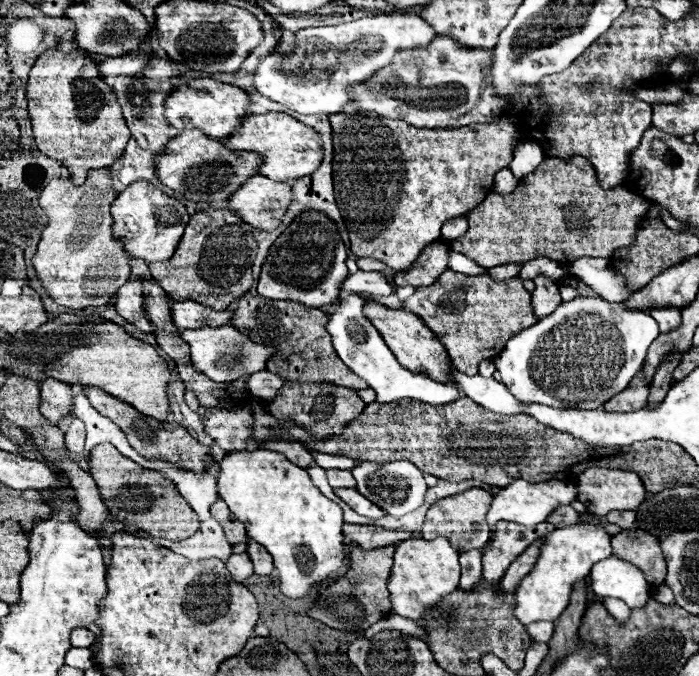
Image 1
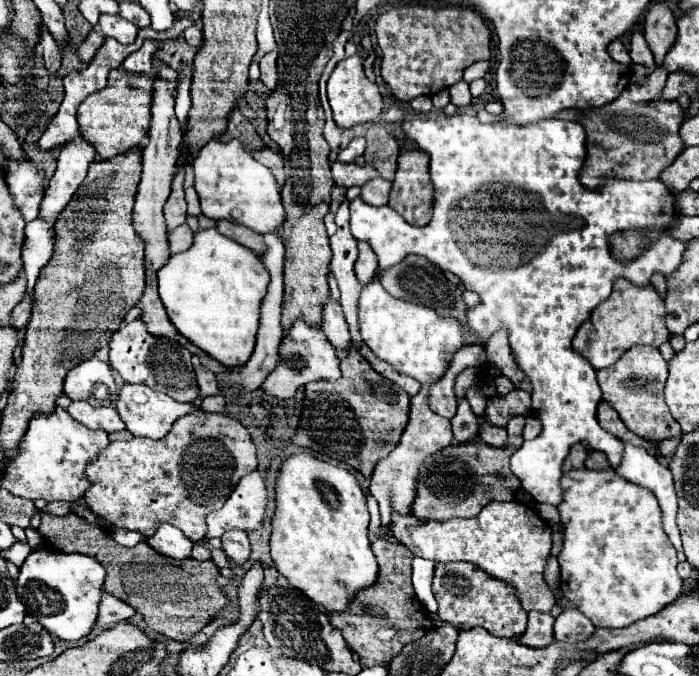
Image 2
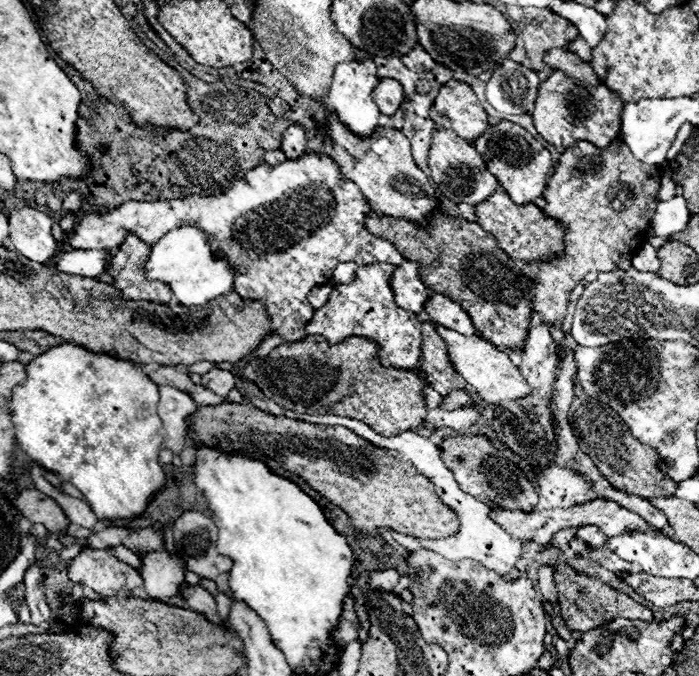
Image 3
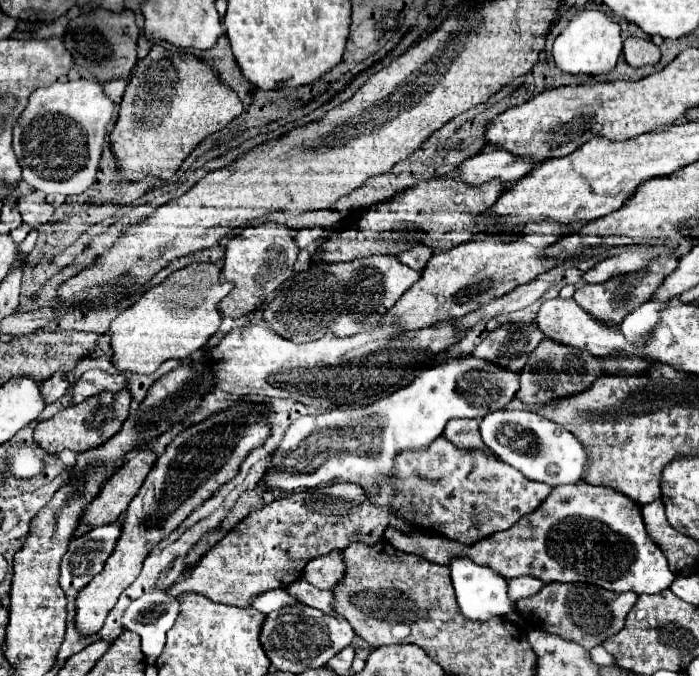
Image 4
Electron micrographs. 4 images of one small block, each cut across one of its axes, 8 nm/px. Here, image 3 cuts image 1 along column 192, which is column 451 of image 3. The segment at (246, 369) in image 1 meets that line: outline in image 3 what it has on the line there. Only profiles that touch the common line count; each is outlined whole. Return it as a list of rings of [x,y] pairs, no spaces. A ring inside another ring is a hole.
[[[436,324],[436,332],[442,336],[442,340],[448,346],[450,362],[454,364],[454,370],[480,394],[482,400],[490,404],[500,404],[502,400],[516,400],[530,394],[530,386],[526,378],[518,372],[518,368],[510,362],[510,358],[502,352],[498,352],[488,340],[482,336],[464,336],[456,330],[444,328]]]

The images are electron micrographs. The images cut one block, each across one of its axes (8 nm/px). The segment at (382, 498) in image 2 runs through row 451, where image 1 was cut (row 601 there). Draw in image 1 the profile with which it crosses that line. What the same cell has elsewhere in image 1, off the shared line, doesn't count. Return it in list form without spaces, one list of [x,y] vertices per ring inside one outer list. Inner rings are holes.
[[[438,536],[434,540],[424,538],[404,540],[402,544],[396,546],[392,576],[388,584],[392,598],[392,614],[422,620],[428,608],[434,608],[442,598],[446,598],[458,588],[458,580],[460,580],[458,552],[450,546],[450,542],[444,536]]]

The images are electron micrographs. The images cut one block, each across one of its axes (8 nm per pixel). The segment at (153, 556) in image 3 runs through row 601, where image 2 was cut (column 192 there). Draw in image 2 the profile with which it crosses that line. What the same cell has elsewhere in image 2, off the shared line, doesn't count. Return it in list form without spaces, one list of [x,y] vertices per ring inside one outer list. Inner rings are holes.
[[[238,138],[230,142],[210,140],[196,152],[192,166],[196,174],[194,188],[200,196],[204,216],[212,220],[224,218],[260,234],[278,230],[278,226],[284,222],[280,188],[274,182],[274,174],[270,172],[270,168],[254,160],[252,150],[248,150]]]

